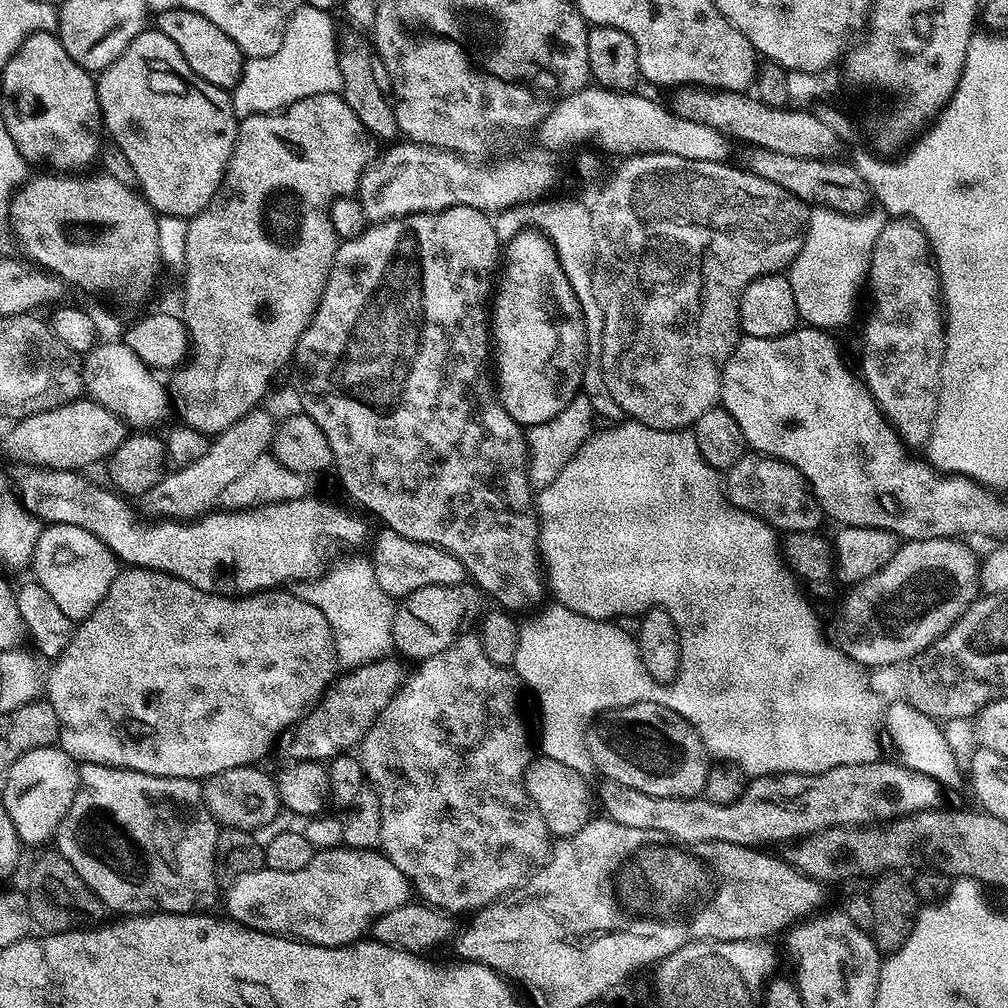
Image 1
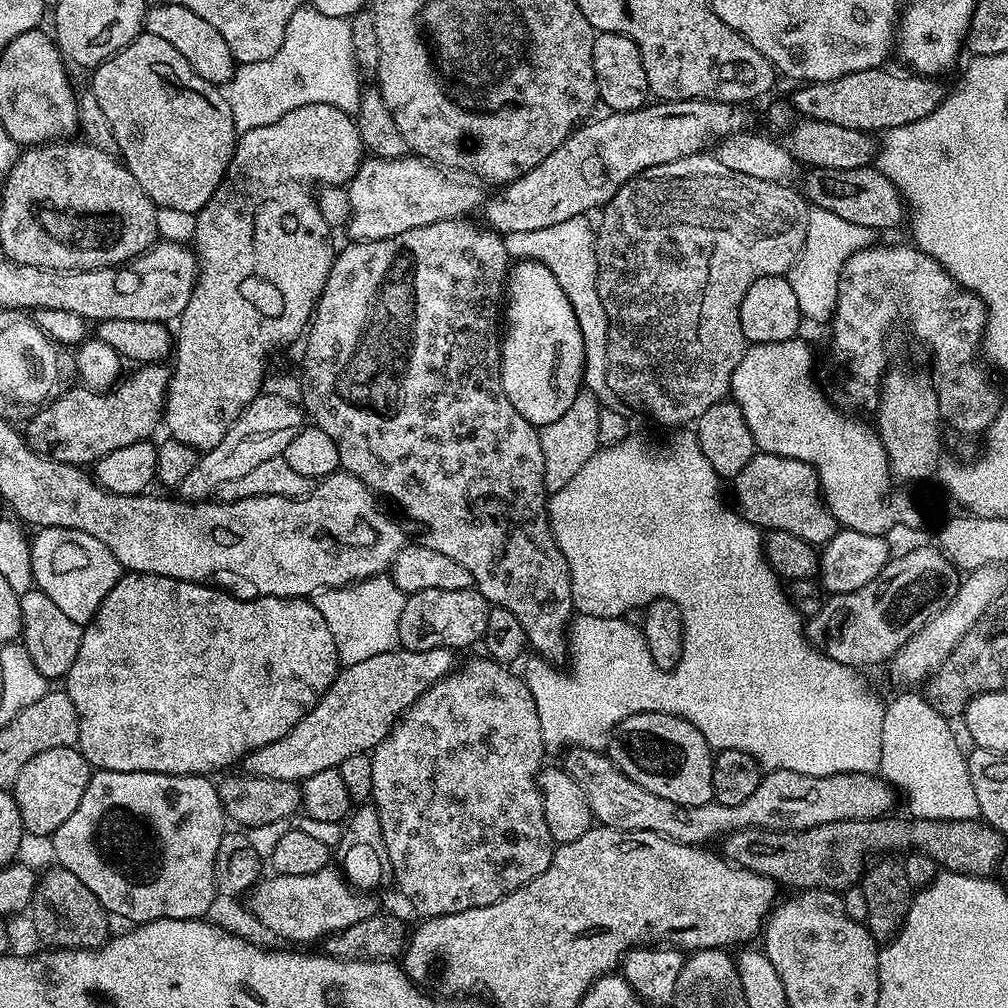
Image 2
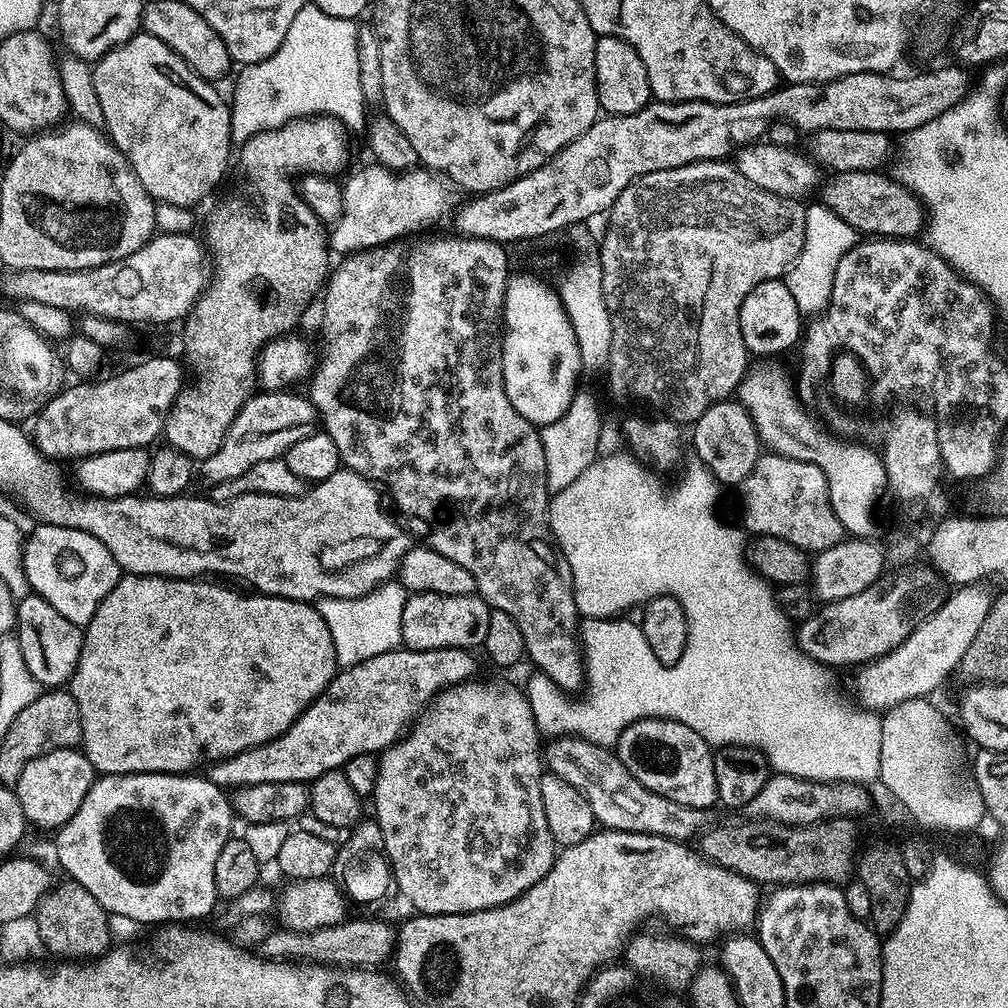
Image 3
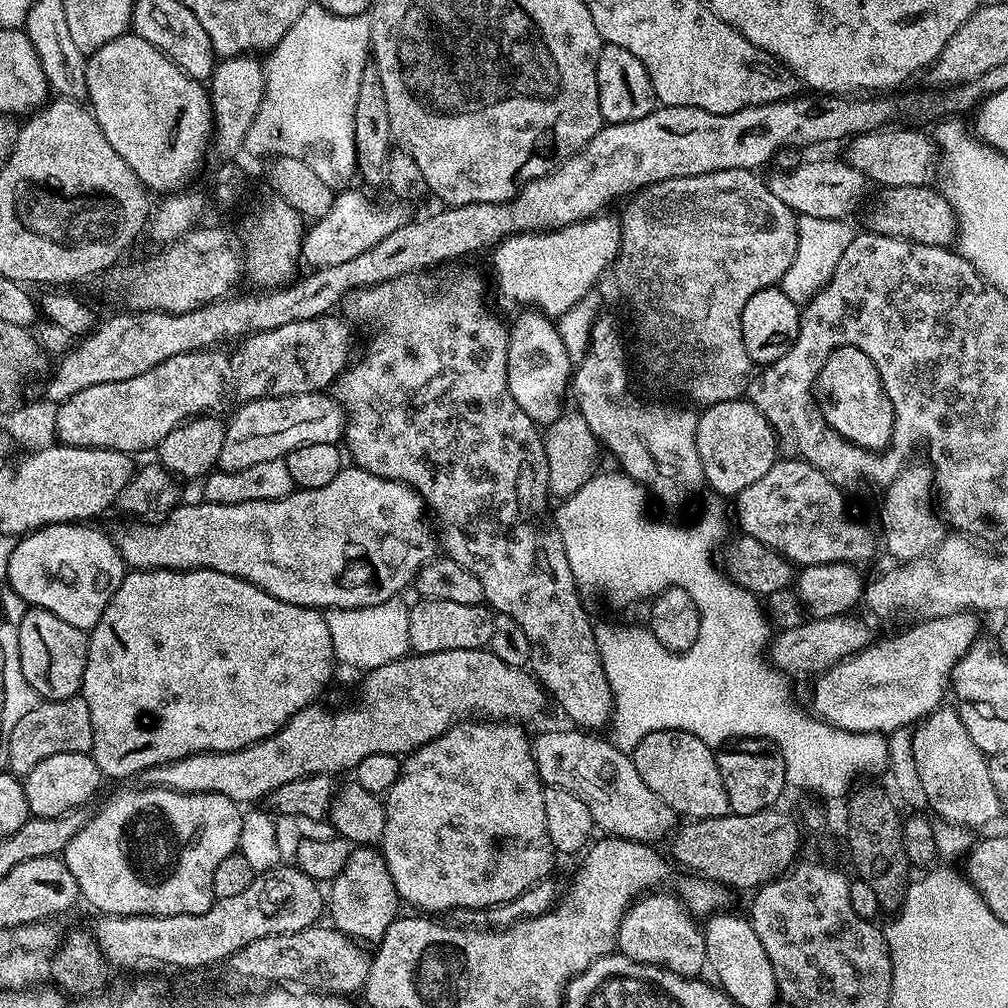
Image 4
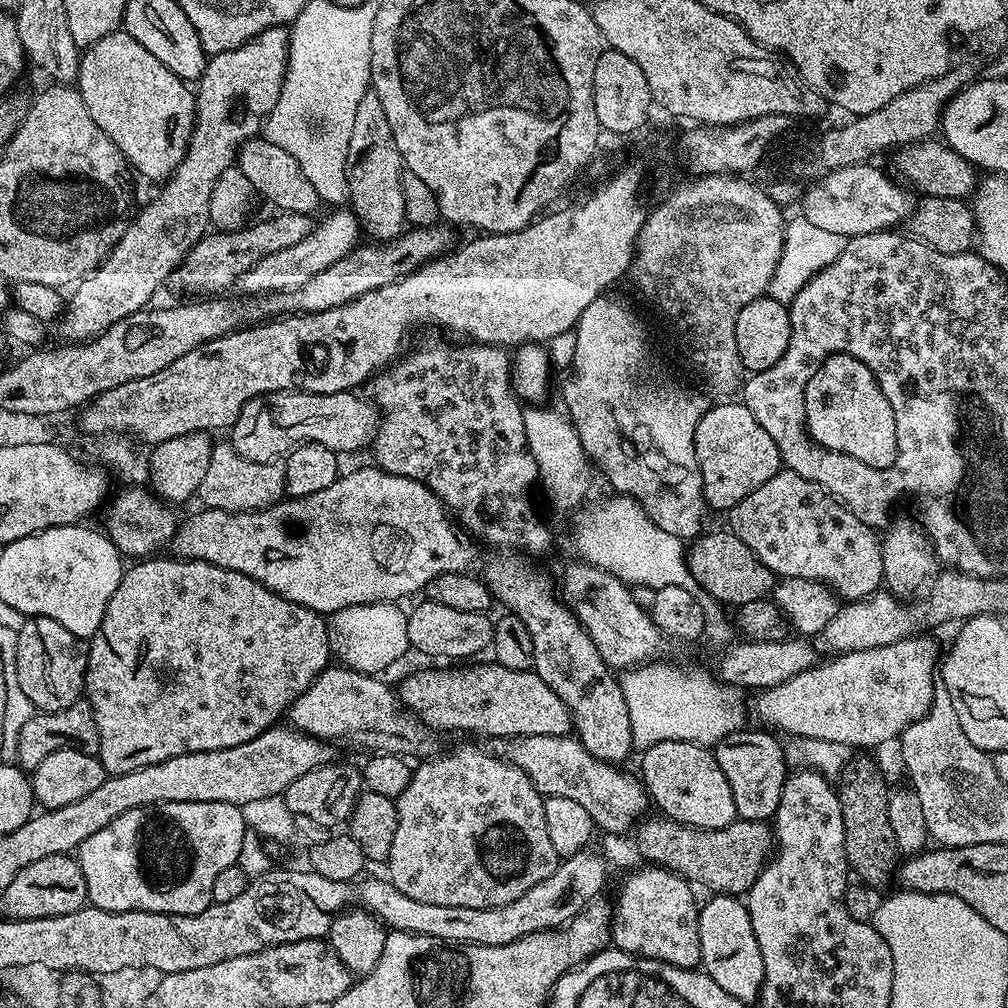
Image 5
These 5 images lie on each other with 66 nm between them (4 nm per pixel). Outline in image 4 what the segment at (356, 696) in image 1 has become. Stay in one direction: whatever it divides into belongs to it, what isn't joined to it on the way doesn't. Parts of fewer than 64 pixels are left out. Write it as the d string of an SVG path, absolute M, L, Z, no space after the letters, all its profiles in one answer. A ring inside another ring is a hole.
M488 648L470 650L438 650L409 654L402 660L395 660L386 666L378 666L367 673L360 684L360 697L349 708L337 712L327 712L324 708L309 706L303 708L294 718L290 718L273 736L254 742L242 750L233 752L203 752L175 760L169 764L159 764L140 773L141 785L150 788L165 788L175 792L194 794L222 794L241 806L248 806L251 800L262 801L274 790L294 779L307 776L327 776L334 772L354 770L362 758L370 754L390 754L400 756L411 754L424 744L438 738L457 722L469 718L483 718L488 722L525 722L532 720L544 708L546 692L531 671L524 668L506 666Z

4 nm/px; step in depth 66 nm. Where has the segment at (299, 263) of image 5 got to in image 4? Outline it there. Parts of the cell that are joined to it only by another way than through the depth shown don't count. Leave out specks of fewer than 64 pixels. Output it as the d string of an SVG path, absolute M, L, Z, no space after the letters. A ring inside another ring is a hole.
M345 190L335 197L330 206L330 210L326 210L323 218L315 221L304 233L304 244L300 248L300 254L303 263L308 263L309 269L329 268L330 266L338 266L338 262L350 262L350 258L358 258L358 254L362 254L366 250L370 250L374 246L378 246L378 242L382 242L382 238L386 238L386 234L394 234L394 230L398 230L398 226L406 223L406 215L400 208L379 208L376 204L371 204L366 197L360 192L352 192L353 190Z

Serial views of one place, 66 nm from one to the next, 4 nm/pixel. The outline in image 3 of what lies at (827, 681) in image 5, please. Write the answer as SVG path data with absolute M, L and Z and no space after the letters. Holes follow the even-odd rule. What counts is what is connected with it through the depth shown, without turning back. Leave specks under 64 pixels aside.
M962 586L956 592L945 599L944 604L934 614L928 617L912 631L910 635L892 652L879 656L877 660L869 660L859 669L856 676L856 700L855 703L861 709L871 710L880 714L906 702L908 699L922 699L931 697L932 691L951 674L957 667L963 665L966 650L970 650L970 642L982 630L982 622L986 622L986 614L990 607L990 596L983 592L980 586Z

